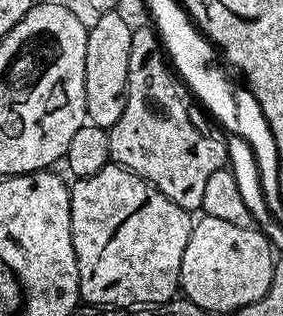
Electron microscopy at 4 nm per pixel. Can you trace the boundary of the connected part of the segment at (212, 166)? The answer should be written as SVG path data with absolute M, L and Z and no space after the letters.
M147 25L137 26L132 35L132 51L128 51L128 83L124 115L120 115L120 119L116 119L116 123L108 131L110 159L113 164L123 165L136 175L140 175L148 184L155 185L161 193L168 195L168 199L172 199L172 203L184 207L187 211L198 211L202 207L208 175L220 171L227 164L228 145L225 140L213 141L208 134L201 133L194 126L194 121L190 118L185 103L182 102L183 86L180 84L180 78L164 52L158 30Z

